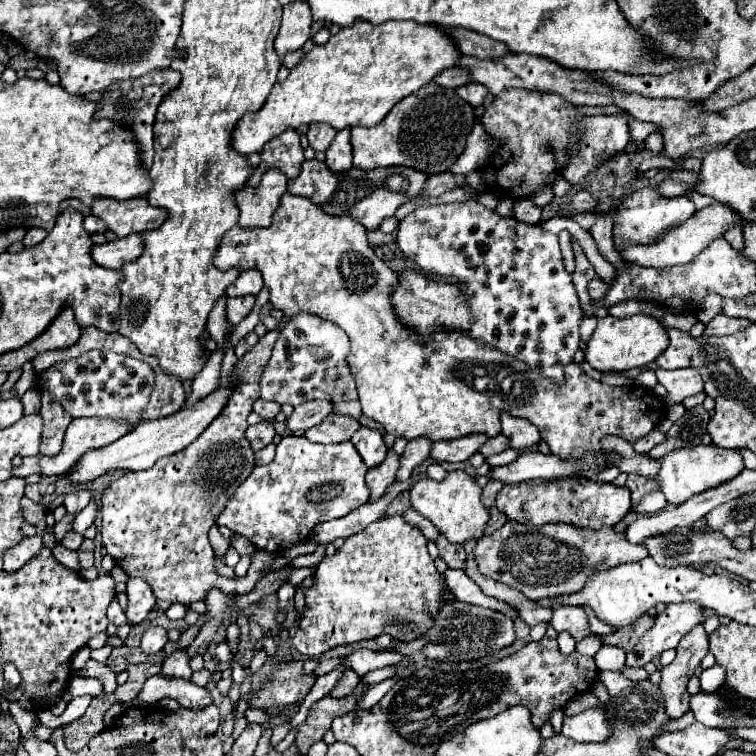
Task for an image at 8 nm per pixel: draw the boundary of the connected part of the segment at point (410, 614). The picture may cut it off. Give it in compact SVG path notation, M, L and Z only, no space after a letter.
M401 516L381 518L369 524L365 530L349 536L335 556L325 556L317 566L313 586L305 594L305 614L291 644L297 648L297 652L319 658L323 652L335 646L377 638L379 634L389 634L395 640L411 642L431 628L433 616L437 616L441 606L439 594L443 586L445 580L437 574L435 564L427 554L427 538L421 534L421 530L407 524Z

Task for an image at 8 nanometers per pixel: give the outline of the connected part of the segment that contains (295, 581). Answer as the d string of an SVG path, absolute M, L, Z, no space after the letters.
M289 568L285 582L291 586L299 586L309 576L313 576L313 568Z

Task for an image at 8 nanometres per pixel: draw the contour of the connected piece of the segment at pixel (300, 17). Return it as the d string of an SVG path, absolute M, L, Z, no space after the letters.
M291 2L283 6L283 18L281 28L275 38L275 52L279 58L283 58L287 52L299 50L309 40L309 28L311 28L311 12L307 4Z

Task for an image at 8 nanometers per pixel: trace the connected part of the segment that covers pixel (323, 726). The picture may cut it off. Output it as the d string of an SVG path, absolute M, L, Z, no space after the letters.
M359 684L355 694L349 698L333 698L331 694L323 696L321 700L317 700L311 710L307 720L299 726L299 734L297 734L297 746L301 750L301 754L307 754L307 750L319 742L323 738L323 734L331 728L331 722L335 716L343 716L347 712L353 710L357 698L367 690L365 684Z

